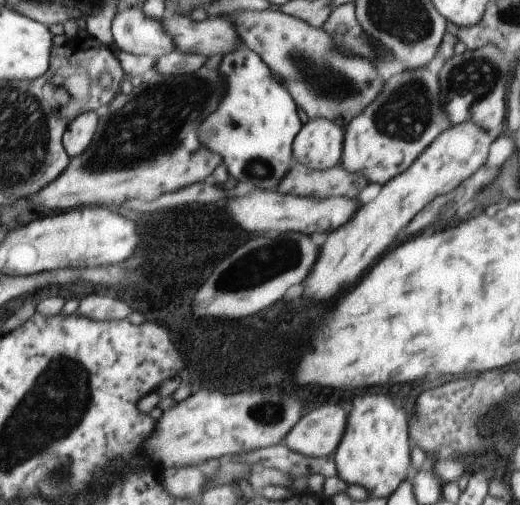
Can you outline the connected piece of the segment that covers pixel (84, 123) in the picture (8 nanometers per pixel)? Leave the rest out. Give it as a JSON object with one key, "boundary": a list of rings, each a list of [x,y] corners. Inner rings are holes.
{"boundary":[[[94,110],[84,112],[69,122],[63,133],[63,144],[71,158],[84,153],[92,143],[100,118]]]}

